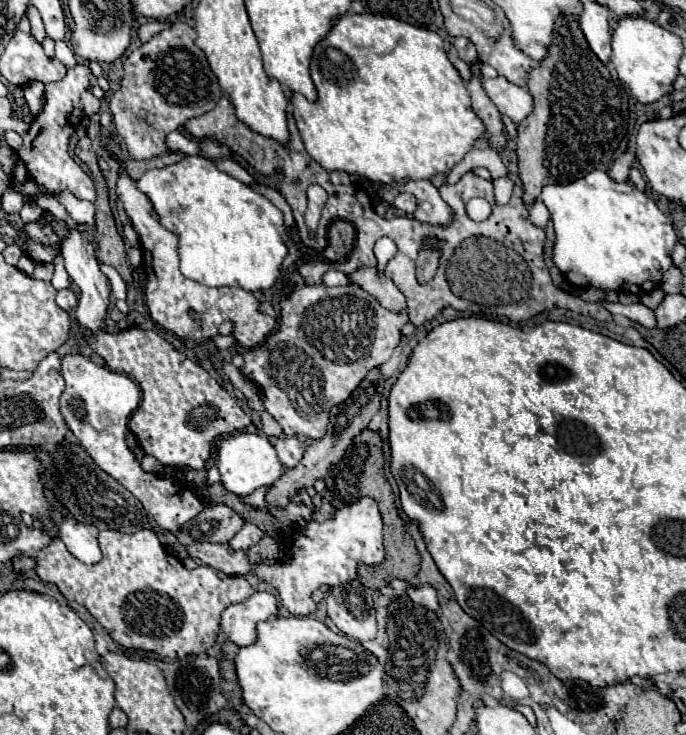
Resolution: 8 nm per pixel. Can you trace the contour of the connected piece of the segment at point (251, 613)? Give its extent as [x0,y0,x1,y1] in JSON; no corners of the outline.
[222,591,278,645]

